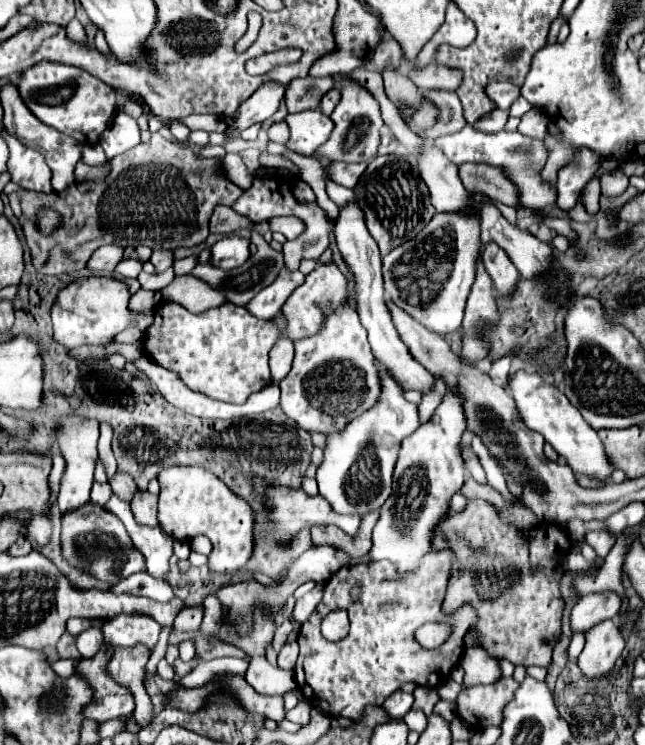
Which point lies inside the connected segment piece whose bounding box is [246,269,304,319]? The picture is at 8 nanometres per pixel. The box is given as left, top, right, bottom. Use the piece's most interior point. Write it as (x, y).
(266, 305)

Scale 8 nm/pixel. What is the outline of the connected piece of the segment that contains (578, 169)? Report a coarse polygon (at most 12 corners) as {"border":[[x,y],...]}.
{"border":[[578,149],[558,173],[558,209],[570,211],[600,159]]}

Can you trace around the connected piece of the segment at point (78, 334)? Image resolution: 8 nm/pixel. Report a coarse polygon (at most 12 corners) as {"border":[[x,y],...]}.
{"border":[[80,279],[52,307],[54,339],[106,347],[133,321],[126,283]]}

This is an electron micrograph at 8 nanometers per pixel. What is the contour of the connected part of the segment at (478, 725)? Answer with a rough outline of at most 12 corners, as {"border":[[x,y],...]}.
{"border":[[518,683],[464,687],[456,711],[470,729],[500,725]]}

